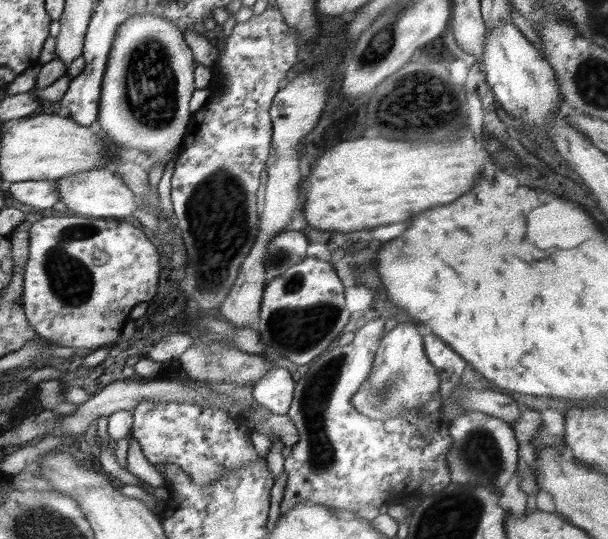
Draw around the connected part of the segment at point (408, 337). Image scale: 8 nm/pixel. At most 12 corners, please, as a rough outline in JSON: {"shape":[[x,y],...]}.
{"shape":[[418,323],[381,338],[351,401],[386,422],[424,406],[440,376]]}

